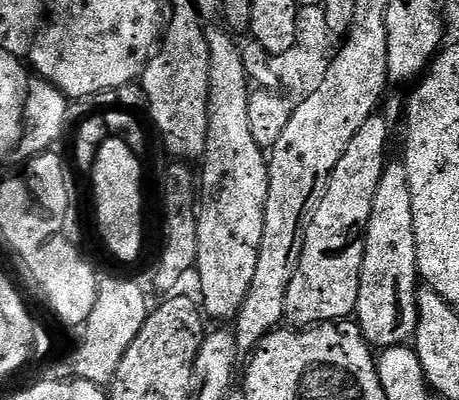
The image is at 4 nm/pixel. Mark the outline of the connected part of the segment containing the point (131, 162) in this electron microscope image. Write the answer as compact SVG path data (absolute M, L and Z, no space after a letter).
M108 135L98 146L91 171L93 177L93 200L97 203L97 228L101 231L101 240L109 247L109 252L125 264L133 264L141 256L141 243L145 236L141 233L141 159L142 157L119 138Z

